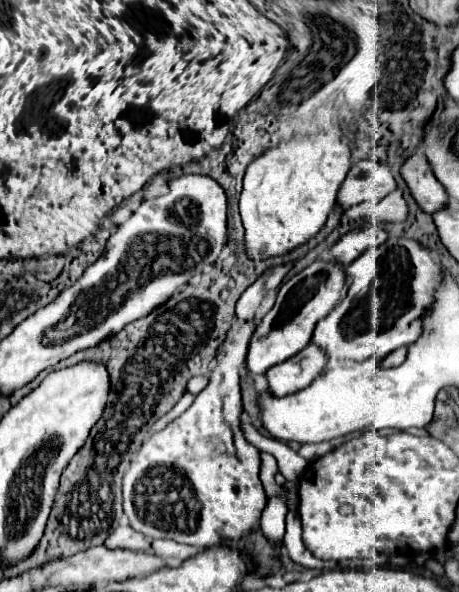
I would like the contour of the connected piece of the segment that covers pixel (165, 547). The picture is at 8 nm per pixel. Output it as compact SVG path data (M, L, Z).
M155 540L153 542L153 550L157 556L161 558L177 558L177 560L187 560L187 558L193 558L199 550L193 548L193 546L183 546L183 544L177 544L177 542L171 542L171 540Z

